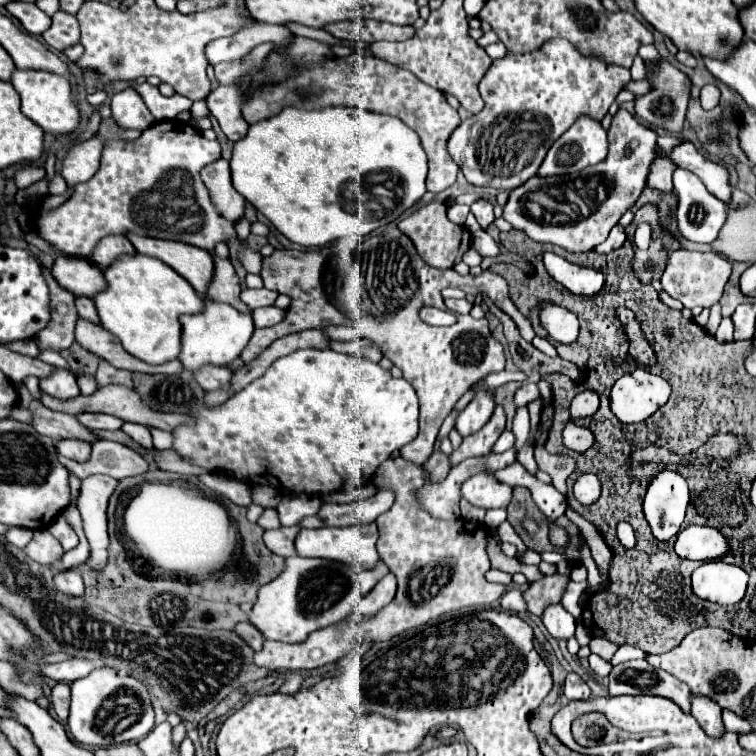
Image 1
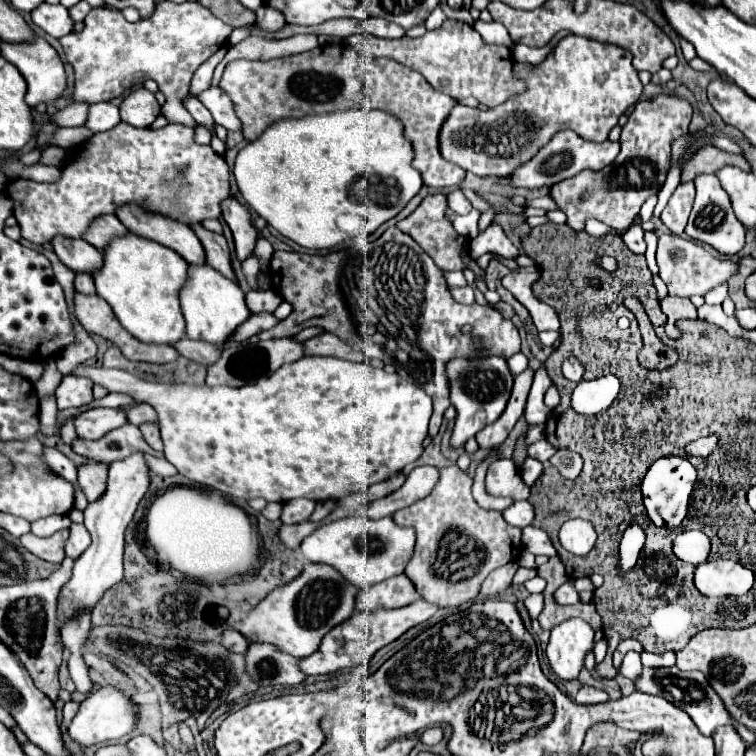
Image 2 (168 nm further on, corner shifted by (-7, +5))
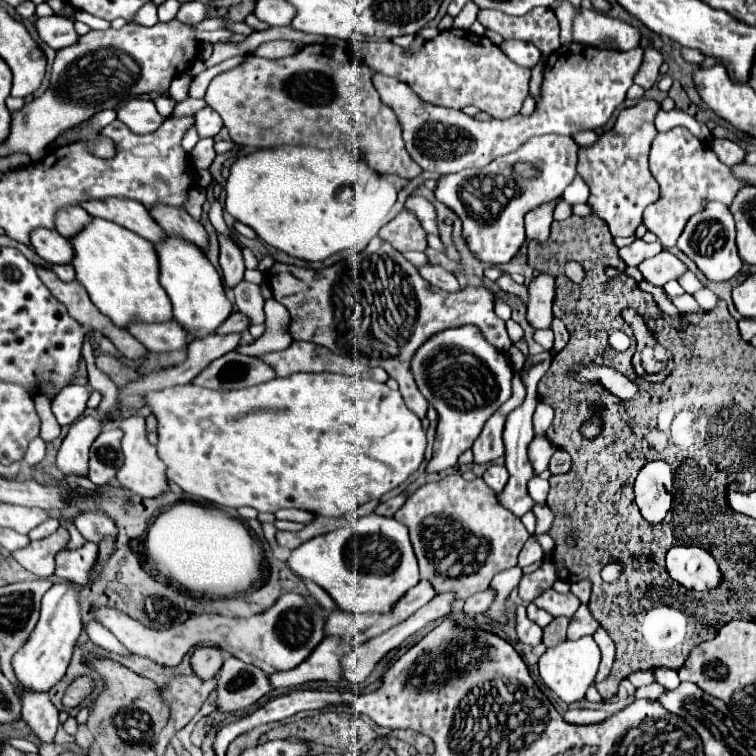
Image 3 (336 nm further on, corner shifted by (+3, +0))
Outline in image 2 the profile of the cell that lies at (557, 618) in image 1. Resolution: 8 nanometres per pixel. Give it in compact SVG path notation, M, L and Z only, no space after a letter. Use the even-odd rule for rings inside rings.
M568 619L552 629L546 657L562 681L578 679L586 655L594 649L594 629L582 619Z

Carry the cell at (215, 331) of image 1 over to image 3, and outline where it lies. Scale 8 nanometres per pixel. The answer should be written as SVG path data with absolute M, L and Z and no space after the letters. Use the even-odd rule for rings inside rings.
M168 236L166 242L156 244L160 258L160 284L166 290L172 306L174 320L188 332L192 338L204 338L216 332L222 322L232 314L232 302L224 292L224 284L216 268L208 262L194 244L180 240L176 236Z

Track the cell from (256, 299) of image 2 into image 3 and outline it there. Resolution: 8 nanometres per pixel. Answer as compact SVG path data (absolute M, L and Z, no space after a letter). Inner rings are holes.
M234 312L232 316L228 316L228 320L220 326L220 334L228 334L228 332L242 332L252 324L252 320L244 314L244 312Z

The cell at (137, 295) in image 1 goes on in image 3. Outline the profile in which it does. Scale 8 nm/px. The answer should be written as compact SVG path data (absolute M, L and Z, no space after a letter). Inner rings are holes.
M94 218L76 240L74 246L74 270L76 280L86 288L94 306L108 316L118 328L128 328L134 320L140 322L168 322L172 320L172 304L160 286L158 252L152 242L138 234L100 218Z

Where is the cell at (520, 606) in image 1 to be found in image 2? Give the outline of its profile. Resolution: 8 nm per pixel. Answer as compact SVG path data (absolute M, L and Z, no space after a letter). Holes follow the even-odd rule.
M530 595L530 597L524 601L524 605L526 605L526 609L528 609L530 619L538 619L538 615L540 615L542 609L544 609L544 599L542 599L542 595Z

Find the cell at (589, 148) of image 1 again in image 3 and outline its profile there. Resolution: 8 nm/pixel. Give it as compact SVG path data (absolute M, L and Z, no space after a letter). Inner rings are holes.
M546 134L536 136L524 144L524 148L518 148L516 152L502 156L500 160L494 160L488 164L488 168L472 168L458 174L448 174L438 180L436 198L450 206L464 224L464 238L468 242L468 248L482 260L492 264L504 264L508 262L522 246L526 234L524 234L524 214L540 204L556 200L564 188L576 178L576 166L578 166L578 152L580 146L570 136L558 136L558 134ZM476 182L474 196L478 202L496 202L500 204L494 210L486 206L486 214L476 212L472 206L468 206L462 198L462 190L466 184Z

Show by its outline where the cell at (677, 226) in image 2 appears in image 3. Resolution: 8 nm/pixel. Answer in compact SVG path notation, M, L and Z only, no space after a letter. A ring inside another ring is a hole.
M674 126L672 130L656 134L650 150L650 172L660 184L660 200L644 210L644 224L658 236L664 248L676 246L676 240L688 222L688 216L700 210L700 202L704 198L730 206L736 192L746 186L732 176L730 168L716 158L706 142L700 142L684 126Z

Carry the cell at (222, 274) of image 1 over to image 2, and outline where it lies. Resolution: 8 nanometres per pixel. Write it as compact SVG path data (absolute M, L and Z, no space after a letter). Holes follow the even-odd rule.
M194 225L192 231L196 233L196 237L200 239L204 251L206 251L206 263L210 267L214 267L216 271L220 271L224 277L230 277L232 281L236 281L232 265L230 265L230 249L228 249L224 235L212 233L212 231L204 229L202 225Z

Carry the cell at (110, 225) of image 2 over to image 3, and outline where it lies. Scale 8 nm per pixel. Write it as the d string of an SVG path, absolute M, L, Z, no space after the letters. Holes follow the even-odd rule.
M62 208L60 216L56 216L56 232L64 238L72 240L76 234L80 234L88 224L92 222L92 216L84 208Z

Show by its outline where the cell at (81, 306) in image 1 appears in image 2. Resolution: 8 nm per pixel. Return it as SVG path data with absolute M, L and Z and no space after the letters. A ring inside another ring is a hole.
M76 273L74 287L76 287L76 291L80 291L80 293L84 293L84 295L96 293L96 289L94 289L94 279L92 279L92 275L88 275L88 273Z

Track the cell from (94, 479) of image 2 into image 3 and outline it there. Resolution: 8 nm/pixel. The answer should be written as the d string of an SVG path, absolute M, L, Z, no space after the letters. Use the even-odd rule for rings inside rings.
M90 510L90 512L82 512L78 516L74 516L74 524L80 530L80 534L86 540L92 540L98 544L100 536L112 536L116 538L116 524L112 522L112 518L102 512L102 510Z

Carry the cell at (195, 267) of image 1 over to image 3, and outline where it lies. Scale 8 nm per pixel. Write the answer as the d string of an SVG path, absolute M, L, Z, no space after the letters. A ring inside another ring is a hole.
M108 198L108 200L90 200L88 204L82 204L82 208L94 216L104 218L110 222L116 222L138 236L150 240L152 244L158 244L166 238L160 224L152 218L152 214L136 200L124 200L124 198Z

